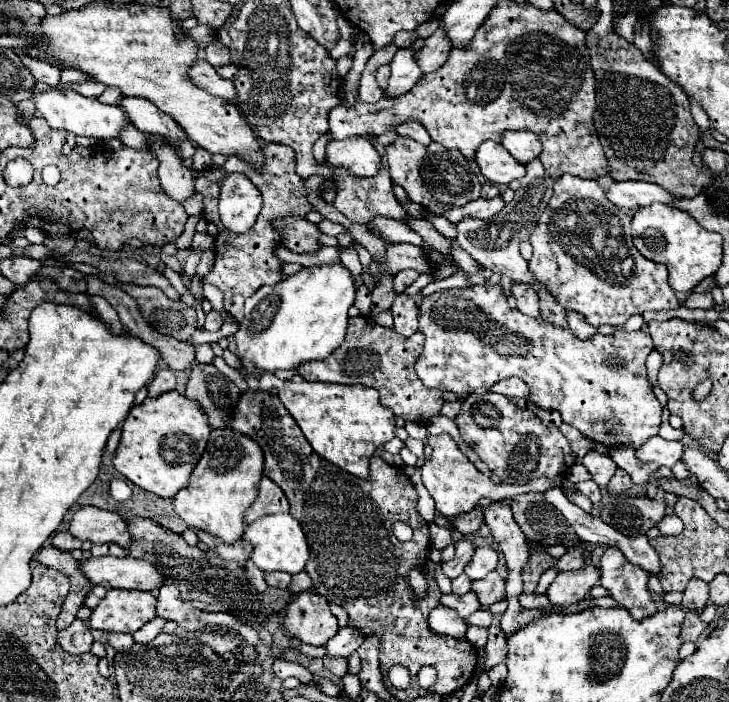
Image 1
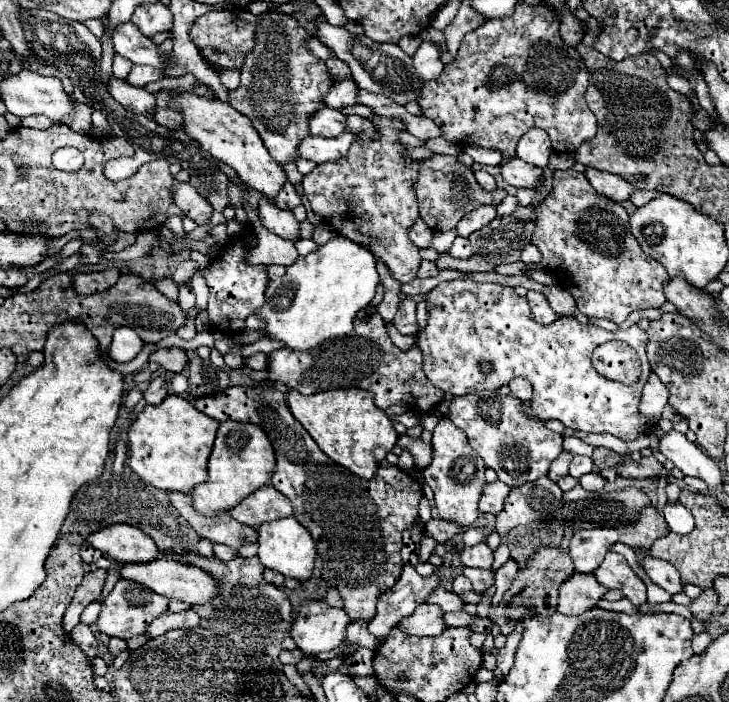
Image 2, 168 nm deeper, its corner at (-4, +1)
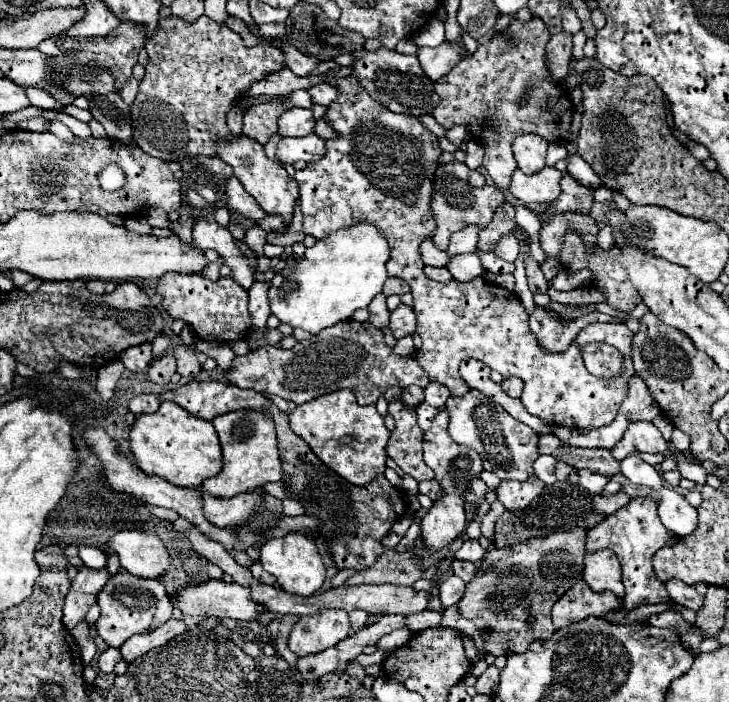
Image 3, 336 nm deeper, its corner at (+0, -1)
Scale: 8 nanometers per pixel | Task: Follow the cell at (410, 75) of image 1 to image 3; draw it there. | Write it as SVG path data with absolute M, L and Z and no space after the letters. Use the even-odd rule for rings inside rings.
M444 41L442 45L438 45L434 49L428 49L428 47L418 49L418 59L420 59L424 73L432 81L438 81L442 75L446 75L464 57L464 51L466 51L464 43Z

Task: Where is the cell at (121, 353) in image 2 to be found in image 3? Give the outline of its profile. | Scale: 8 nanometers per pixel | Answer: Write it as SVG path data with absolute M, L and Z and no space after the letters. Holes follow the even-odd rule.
M114 361L114 363L108 363L106 367L98 369L96 391L98 391L100 399L108 401L108 399L114 395L116 381L118 381L118 377L122 375L122 371L124 371L124 365L122 365L122 361Z

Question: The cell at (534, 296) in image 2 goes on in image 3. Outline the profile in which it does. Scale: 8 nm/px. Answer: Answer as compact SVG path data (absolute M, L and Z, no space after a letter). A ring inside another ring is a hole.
M536 307L534 313L530 315L530 331L536 335L538 345L544 351L562 353L562 351L566 351L566 347L570 347L570 343L578 335L578 331L584 329L586 325L594 323L594 321L616 321L616 319L612 319L608 315L602 315L598 311L592 311L592 313L586 313L586 315L578 317L578 321L562 325L556 319L554 313L544 311L542 307Z

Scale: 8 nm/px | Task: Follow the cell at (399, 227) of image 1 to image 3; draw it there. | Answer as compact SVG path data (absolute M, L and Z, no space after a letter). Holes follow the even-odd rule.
M474 251L474 253L468 253L468 255L452 257L450 263L448 263L448 271L454 275L456 281L472 281L476 277L482 277L486 269L480 261L478 251Z

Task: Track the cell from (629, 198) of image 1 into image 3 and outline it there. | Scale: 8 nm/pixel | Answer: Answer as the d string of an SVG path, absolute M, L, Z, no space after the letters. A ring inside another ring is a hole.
M568 155L566 157L566 161L568 161L568 173L578 181L578 183L582 183L582 185L586 185L586 187L590 187L590 185L602 185L602 181L600 181L600 177L592 171L592 167L580 157L580 155Z

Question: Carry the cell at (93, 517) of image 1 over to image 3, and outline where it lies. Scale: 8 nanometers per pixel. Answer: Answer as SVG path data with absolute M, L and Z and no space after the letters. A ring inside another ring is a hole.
M120 531L110 539L108 553L120 555L120 565L144 579L160 579L170 567L170 553L164 543L150 533Z

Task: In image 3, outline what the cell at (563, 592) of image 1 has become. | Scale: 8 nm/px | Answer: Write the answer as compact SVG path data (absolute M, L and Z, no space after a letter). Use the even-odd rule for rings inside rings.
M578 581L554 603L552 623L556 629L562 629L590 615L604 617L608 611L622 611L620 599L610 591L596 593L590 587L586 587L584 581Z

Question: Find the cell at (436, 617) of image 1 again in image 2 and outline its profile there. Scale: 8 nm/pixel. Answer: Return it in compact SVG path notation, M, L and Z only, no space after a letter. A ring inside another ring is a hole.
M418 605L418 609L414 611L414 615L402 619L398 623L398 627L406 633L412 635L442 635L446 631L446 623L444 623L444 611L438 609L438 605Z

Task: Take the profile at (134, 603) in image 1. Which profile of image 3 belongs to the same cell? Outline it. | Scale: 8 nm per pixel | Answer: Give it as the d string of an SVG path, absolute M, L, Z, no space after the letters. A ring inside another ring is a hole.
M118 569L118 573L108 579L108 583L98 595L98 605L102 609L102 615L96 621L96 631L110 647L116 649L132 635L154 631L158 625L166 623L172 617L172 609L174 609L162 581L140 579L128 573L126 569Z

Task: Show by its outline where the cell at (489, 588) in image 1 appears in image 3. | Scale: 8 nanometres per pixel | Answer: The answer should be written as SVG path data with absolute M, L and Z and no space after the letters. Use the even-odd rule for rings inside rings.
M454 559L454 561L452 561L452 573L458 575L460 579L464 579L464 581L468 583L470 579L474 579L476 567L474 567L474 563L470 563L470 561L458 561L458 559Z

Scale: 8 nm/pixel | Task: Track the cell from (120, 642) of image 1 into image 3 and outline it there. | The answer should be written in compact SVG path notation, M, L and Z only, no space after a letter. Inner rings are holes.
M110 647L110 649L106 649L106 651L98 657L98 669L108 675L108 673L114 671L114 665L116 665L120 659L122 659L122 657L120 657L120 651L114 649L114 647Z

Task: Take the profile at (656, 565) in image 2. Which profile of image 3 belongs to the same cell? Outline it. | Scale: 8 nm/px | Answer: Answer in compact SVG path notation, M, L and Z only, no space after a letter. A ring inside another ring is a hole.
M672 579L670 583L666 583L666 589L668 589L668 593L670 593L674 603L678 603L682 607L688 607L688 609L694 609L694 611L702 609L704 595L700 595L694 587L690 587L690 585L682 583L682 581Z

